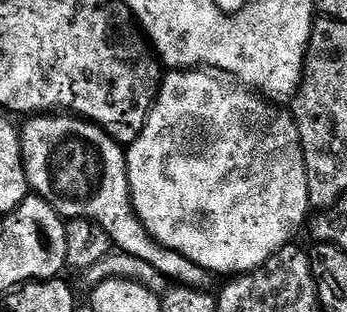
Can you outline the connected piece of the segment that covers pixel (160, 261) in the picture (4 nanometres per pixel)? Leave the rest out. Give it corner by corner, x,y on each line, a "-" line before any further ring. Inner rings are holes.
33,116
26,122
29,123
27,123
25,127
22,125
19,130
21,135
21,155
25,161
25,175
29,181
30,191
32,191
36,197
47,199
47,201
49,201
49,203
57,209
58,214
66,220
70,218
86,218
95,224
99,224
99,228
103,228
103,232
107,232
107,236
111,236
114,247
116,247
120,253
130,254
131,256
139,256
139,260
147,260
147,264
151,264
151,268
155,268
162,279
170,278
170,283
179,286
186,286
192,290
212,291
214,289
213,281
215,281
215,275
212,270
203,268
199,264
195,264
191,260
187,260
179,252
169,250
166,246
158,244
147,232
147,228
139,220
139,216
133,207
133,197
131,196
131,188
129,187
129,160
126,151
123,149
122,143
116,142
113,137
111,137
110,134
105,133
101,127
94,126
92,122
82,120
76,116

